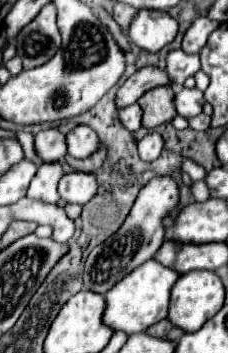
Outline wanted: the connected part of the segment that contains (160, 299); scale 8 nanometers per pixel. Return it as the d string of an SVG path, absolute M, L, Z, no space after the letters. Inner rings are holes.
M155 258L147 260L145 264L135 268L135 272L131 272L127 278L123 278L119 284L115 284L115 288L111 288L111 292L105 294L107 310L103 314L105 316L103 322L107 326L111 326L113 330L123 330L127 334L145 332L151 324L167 318L171 288L177 282L177 278L179 278L179 274L175 270L163 266Z

